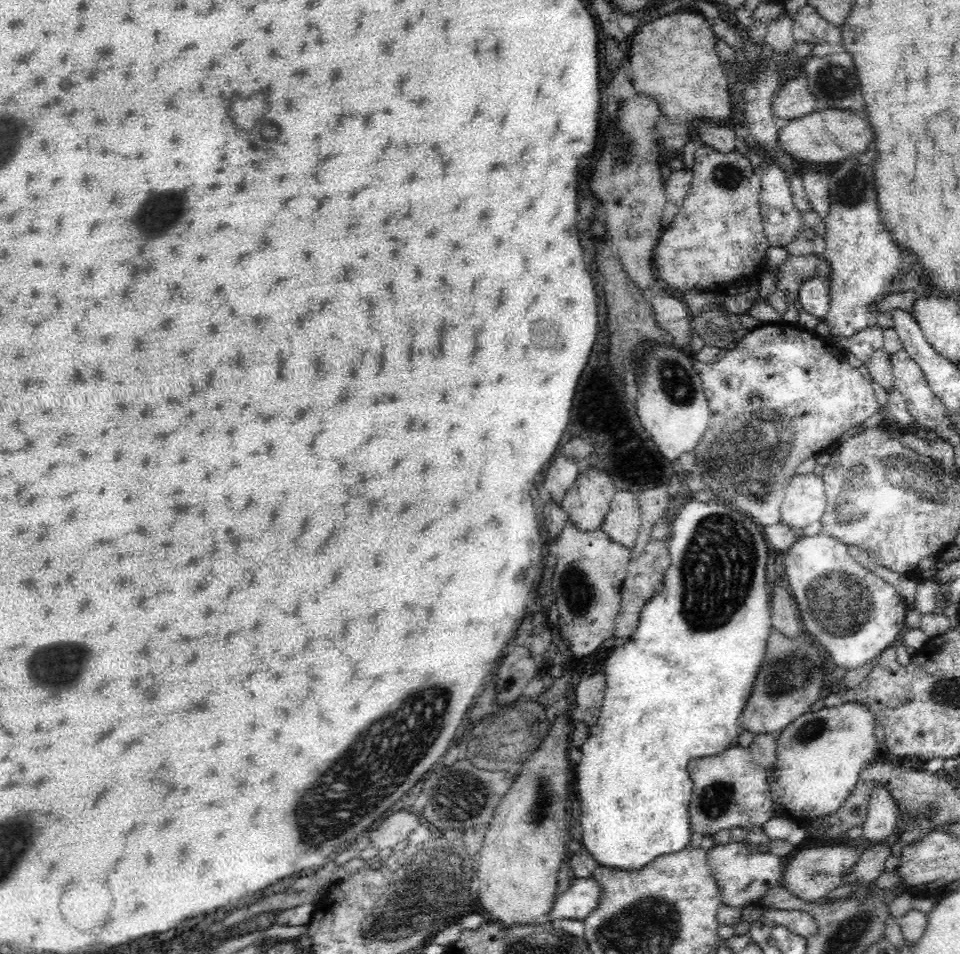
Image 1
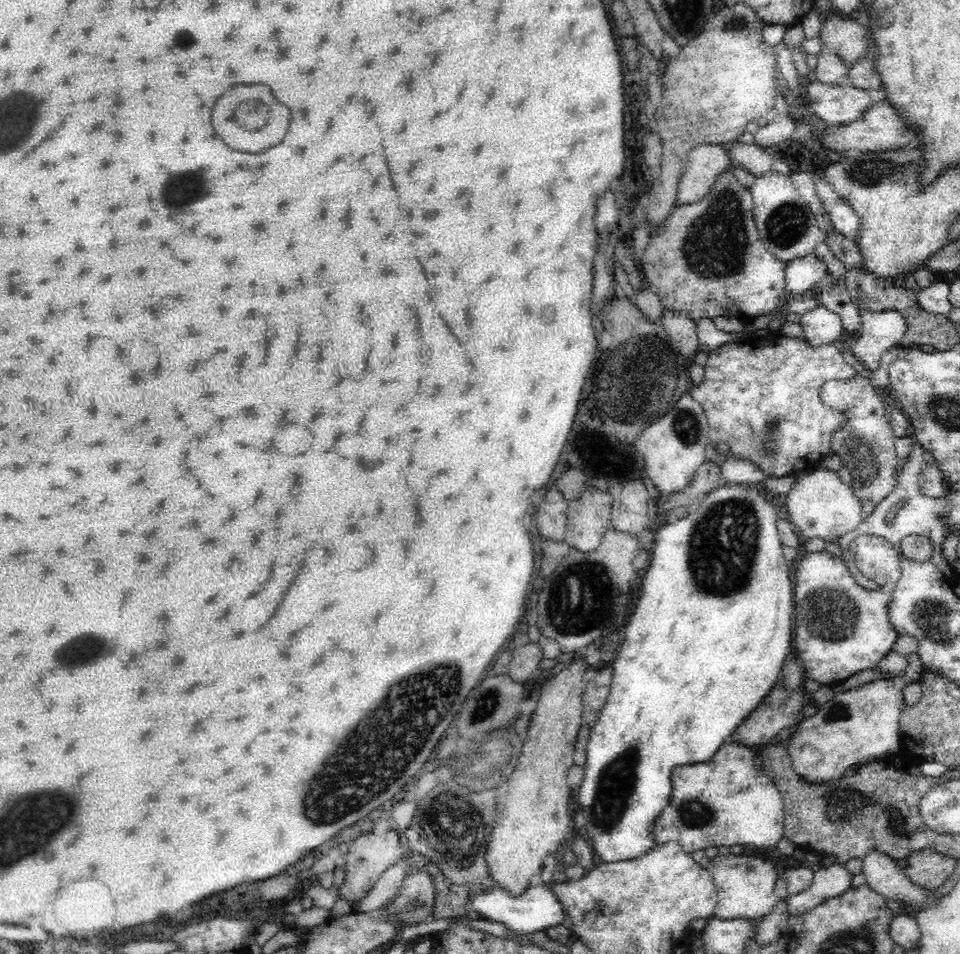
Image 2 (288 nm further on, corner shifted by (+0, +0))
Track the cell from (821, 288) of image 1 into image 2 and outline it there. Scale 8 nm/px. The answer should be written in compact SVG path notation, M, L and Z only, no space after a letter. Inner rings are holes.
M816 306L814 310L806 312L800 320L800 326L804 332L804 340L810 346L832 346L838 338L848 340L842 316L824 306Z

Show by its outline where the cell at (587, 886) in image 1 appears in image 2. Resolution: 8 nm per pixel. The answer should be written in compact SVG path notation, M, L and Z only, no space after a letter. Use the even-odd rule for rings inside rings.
M546 884L524 890L524 894L520 894L520 898L512 898L506 890L484 890L470 900L468 910L478 912L482 916L482 920L504 924L516 936L532 934L532 932L540 932L540 930L544 932L552 926L560 926L566 918L564 904L558 900L558 896Z

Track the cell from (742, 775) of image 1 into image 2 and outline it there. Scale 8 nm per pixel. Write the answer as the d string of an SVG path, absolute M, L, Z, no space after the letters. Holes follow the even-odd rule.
M726 742L708 760L694 766L676 766L672 770L672 798L664 808L660 818L656 818L654 838L656 846L666 842L678 842L686 854L692 856L696 850L720 848L720 846L754 846L754 848L774 848L784 838L784 796L778 786L764 774L764 770L754 764L754 750L750 746Z

